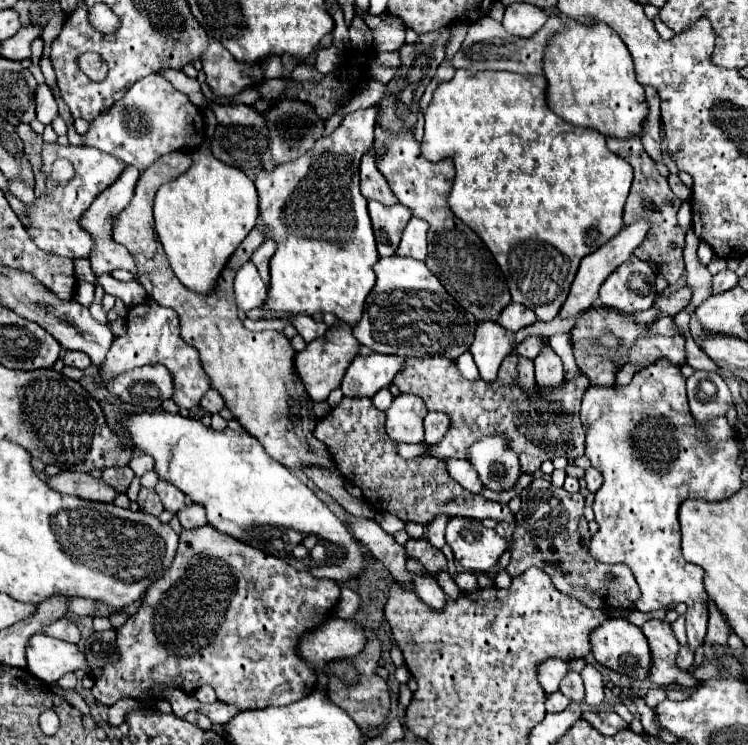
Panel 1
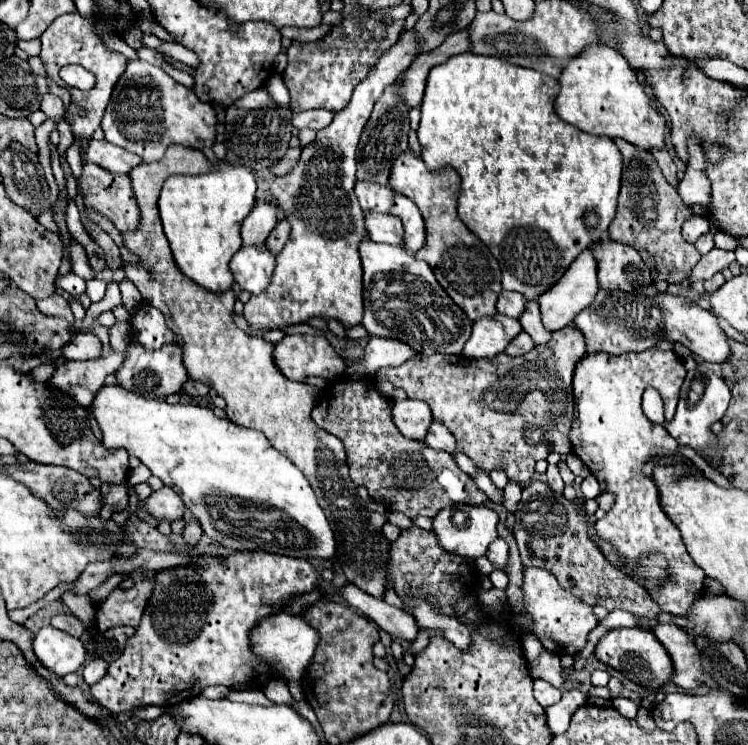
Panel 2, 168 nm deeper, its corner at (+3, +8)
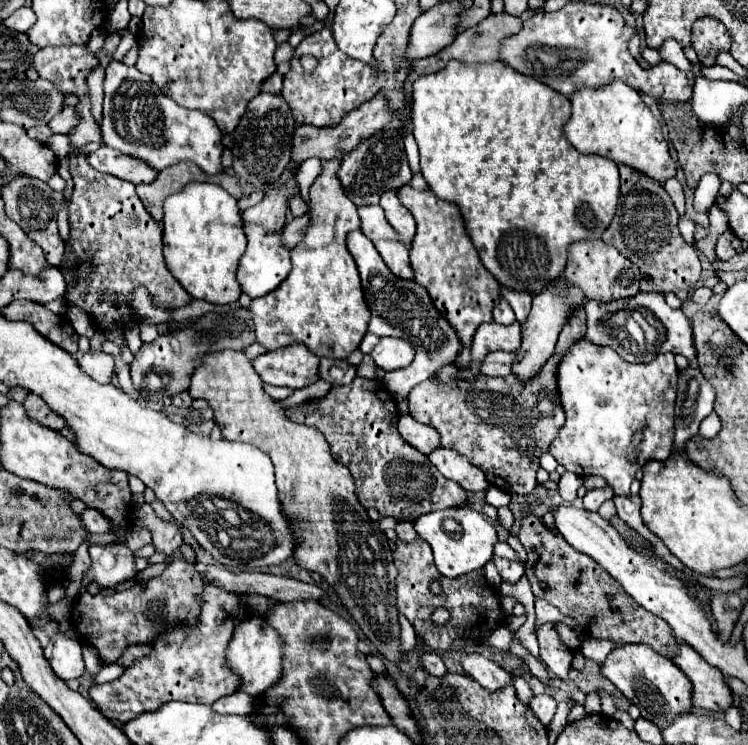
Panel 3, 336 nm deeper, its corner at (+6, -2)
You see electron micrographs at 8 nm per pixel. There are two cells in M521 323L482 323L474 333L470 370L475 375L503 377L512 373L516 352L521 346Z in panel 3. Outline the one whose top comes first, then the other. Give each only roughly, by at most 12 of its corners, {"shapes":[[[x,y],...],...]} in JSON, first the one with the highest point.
{"shapes":[[[482,323],[474,333],[470,370],[479,375],[491,352],[519,351],[521,323]],[[491,352],[479,375],[503,377],[512,373],[516,353]]]}

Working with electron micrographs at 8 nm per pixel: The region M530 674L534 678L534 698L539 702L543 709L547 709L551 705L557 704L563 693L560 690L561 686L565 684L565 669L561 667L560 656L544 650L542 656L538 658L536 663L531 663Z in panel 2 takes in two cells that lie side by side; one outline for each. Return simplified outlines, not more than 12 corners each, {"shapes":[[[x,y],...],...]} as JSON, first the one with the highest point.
{"shapes":[[[544,650],[531,663],[534,679],[555,688],[565,684],[560,656]],[[534,679],[534,698],[543,709],[563,693],[546,680]]]}

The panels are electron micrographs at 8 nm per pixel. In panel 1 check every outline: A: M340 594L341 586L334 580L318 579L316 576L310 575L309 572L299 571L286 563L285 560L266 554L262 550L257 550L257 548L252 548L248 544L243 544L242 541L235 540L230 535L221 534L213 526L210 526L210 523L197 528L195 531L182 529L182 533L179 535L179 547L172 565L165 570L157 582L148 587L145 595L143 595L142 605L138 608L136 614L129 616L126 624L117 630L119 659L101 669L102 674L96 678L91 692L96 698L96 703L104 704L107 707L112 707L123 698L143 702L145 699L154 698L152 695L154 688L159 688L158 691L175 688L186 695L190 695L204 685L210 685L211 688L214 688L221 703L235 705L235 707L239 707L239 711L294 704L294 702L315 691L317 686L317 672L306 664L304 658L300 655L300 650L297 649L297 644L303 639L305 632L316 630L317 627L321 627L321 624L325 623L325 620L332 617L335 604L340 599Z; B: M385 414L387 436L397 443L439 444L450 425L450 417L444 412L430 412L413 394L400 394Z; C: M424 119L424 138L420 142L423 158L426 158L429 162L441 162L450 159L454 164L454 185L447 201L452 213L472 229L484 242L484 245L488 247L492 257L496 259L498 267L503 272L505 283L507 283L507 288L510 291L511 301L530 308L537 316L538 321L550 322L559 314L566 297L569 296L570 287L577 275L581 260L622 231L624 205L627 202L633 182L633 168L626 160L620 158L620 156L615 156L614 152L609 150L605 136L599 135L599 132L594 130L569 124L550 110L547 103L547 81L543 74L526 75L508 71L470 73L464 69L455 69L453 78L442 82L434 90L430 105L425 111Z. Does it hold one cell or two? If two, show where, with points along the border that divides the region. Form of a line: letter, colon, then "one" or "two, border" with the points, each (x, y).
A: one
B: two, border (428, 410), (423, 418), (424, 443)
C: one

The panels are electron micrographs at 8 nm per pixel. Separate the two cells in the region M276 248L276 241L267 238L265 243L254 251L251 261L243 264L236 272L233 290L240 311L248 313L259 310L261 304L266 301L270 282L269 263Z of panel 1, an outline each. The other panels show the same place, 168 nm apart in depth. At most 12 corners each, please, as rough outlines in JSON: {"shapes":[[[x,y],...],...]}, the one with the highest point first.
{"shapes":[[[271,238],[254,251],[251,261],[269,285],[269,263],[277,243]],[[249,261],[236,272],[237,308],[248,313],[266,301],[268,285]]]}

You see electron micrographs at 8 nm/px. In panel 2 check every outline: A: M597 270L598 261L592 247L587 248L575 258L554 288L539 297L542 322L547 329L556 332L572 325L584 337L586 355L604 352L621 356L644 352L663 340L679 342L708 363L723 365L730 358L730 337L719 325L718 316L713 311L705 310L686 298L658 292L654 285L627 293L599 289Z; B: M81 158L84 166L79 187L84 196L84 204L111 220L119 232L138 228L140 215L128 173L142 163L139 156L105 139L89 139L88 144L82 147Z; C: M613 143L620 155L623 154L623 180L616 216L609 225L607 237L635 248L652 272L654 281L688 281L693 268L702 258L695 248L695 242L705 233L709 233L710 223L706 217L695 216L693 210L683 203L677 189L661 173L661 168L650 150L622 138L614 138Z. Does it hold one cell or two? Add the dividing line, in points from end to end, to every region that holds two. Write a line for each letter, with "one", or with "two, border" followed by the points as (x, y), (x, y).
A: two, border (600, 289), (596, 292), (592, 301), (571, 321), (572, 324)
B: two, border (84, 163), (94, 163), (104, 170), (113, 173), (127, 174)
C: two, border (694, 215), (681, 227), (682, 236), (694, 245)

